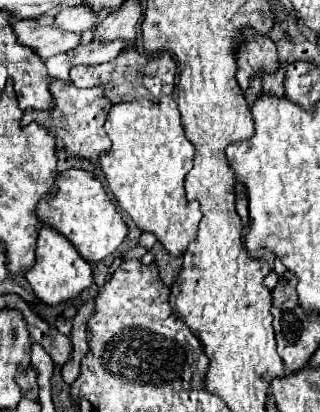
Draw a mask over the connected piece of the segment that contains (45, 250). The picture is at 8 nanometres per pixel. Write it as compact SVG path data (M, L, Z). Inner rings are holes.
M42 226L36 244L36 262L30 272L26 272L26 280L34 294L48 306L58 306L66 300L80 296L86 288L92 286L92 268L90 264L76 252L76 248L56 230Z

